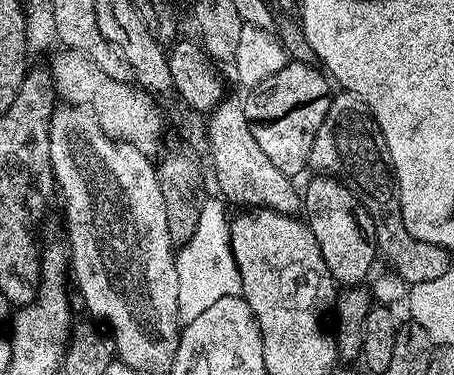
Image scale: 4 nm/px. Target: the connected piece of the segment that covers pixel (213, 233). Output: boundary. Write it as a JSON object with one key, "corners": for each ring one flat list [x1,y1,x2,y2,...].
{"corners":[[205,197,194,236,190,236,190,240,176,250,178,316,184,324,195,320,217,300,240,294,240,273,230,240,230,214,224,211,225,203,219,197,216,198]]}

